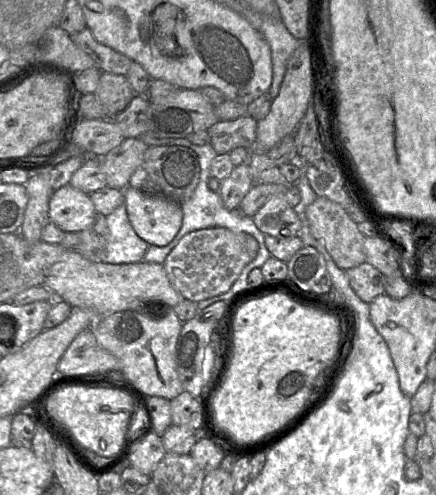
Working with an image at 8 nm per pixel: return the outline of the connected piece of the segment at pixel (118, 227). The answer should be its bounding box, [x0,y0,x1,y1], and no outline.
[96,201,149,264]

